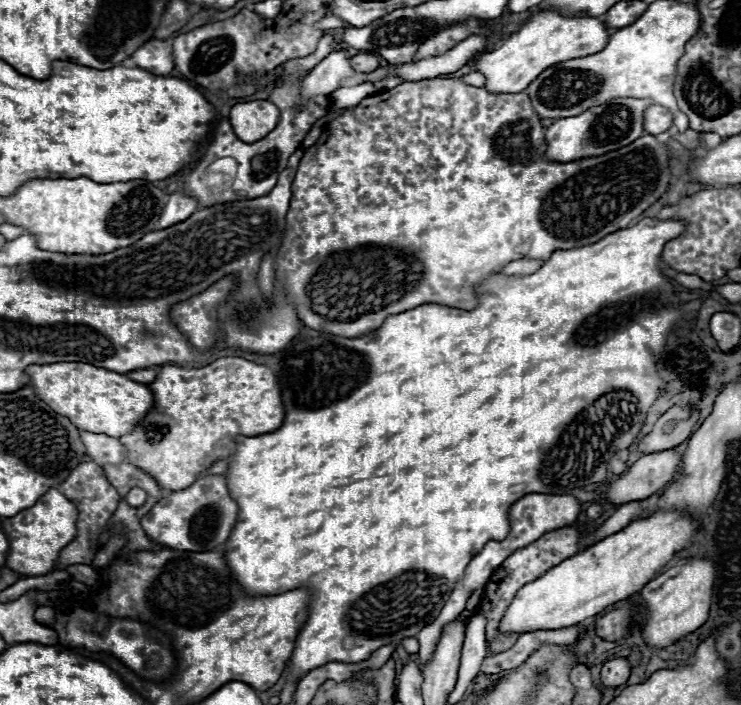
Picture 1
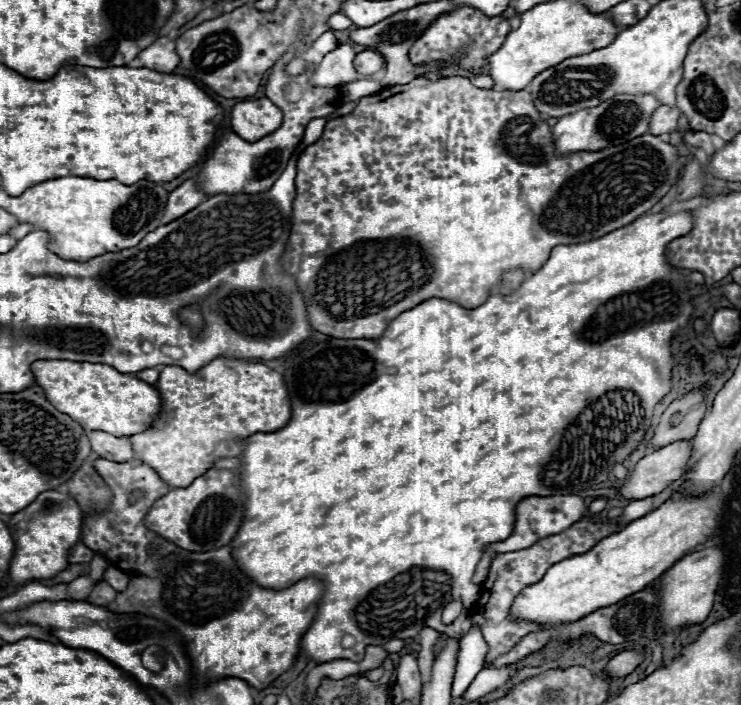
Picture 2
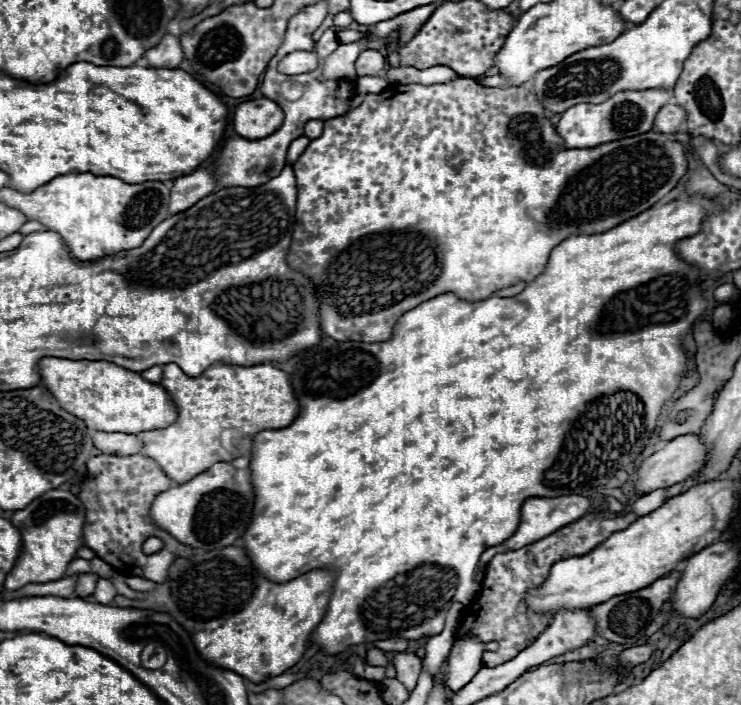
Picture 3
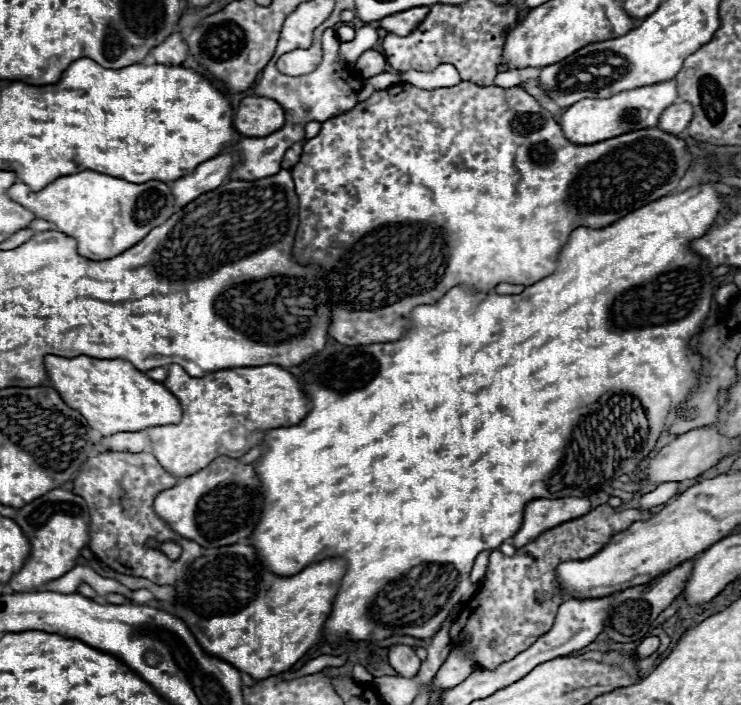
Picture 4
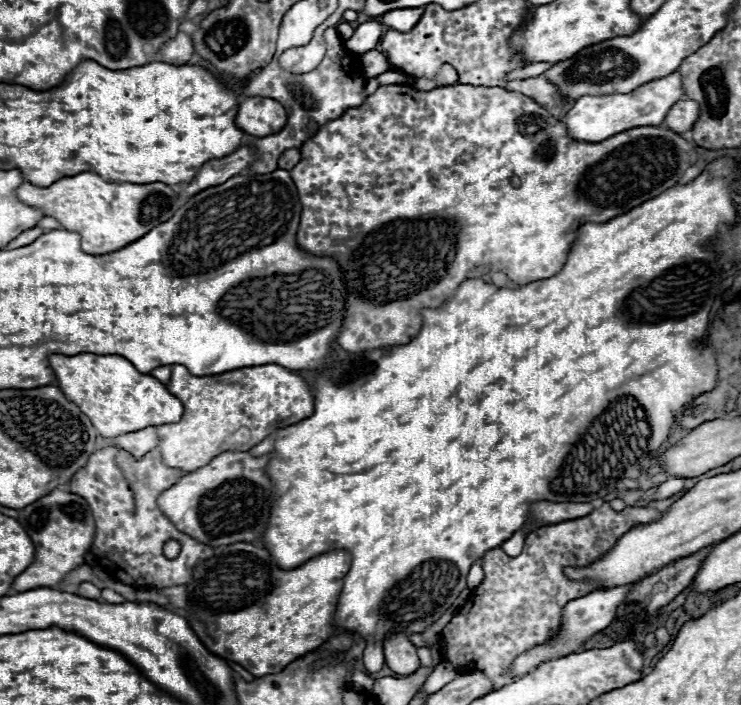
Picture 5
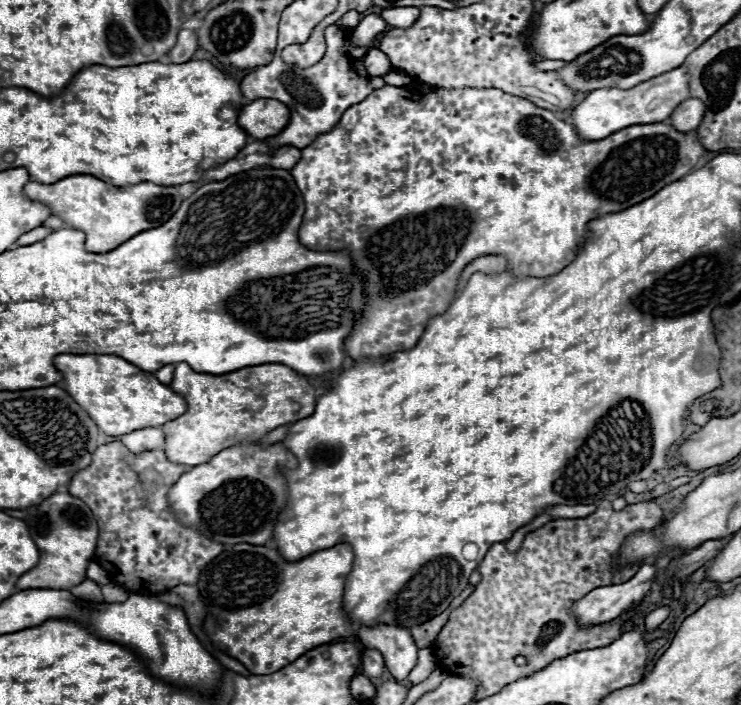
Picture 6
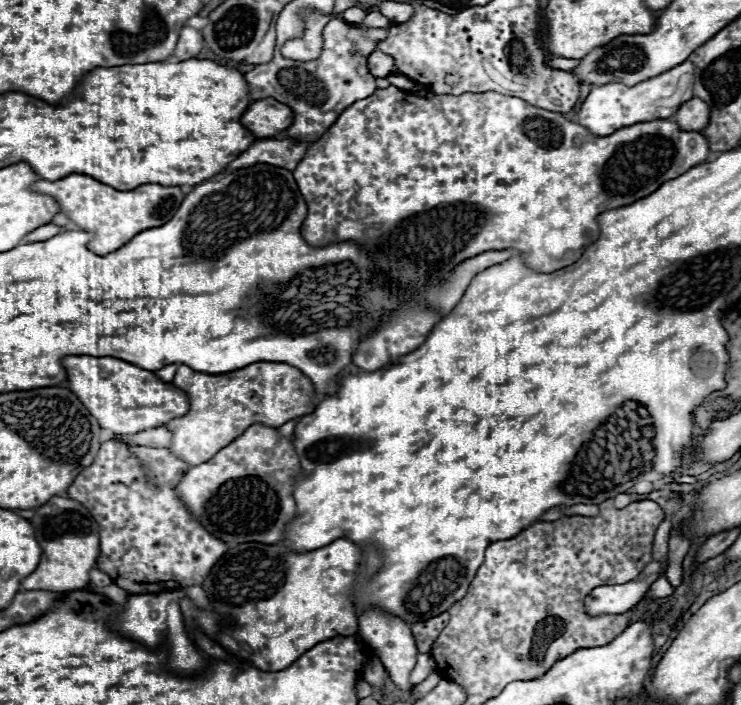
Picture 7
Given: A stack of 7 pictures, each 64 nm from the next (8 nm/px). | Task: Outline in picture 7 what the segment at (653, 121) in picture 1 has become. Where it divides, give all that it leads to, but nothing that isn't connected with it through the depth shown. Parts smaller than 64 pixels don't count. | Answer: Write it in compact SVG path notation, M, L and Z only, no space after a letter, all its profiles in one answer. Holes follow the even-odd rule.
M692 98L678 108L678 112L674 114L674 122L680 126L680 130L686 132L702 130L704 124L708 124L708 116L710 116L708 104L704 104L704 100L700 98Z

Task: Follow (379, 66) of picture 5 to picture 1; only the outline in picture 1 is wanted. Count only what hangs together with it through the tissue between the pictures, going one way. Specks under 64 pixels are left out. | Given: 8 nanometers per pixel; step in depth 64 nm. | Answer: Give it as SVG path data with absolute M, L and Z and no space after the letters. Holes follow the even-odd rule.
M356 54L350 58L350 64L356 72L372 72L372 68L378 68L378 56L372 54Z

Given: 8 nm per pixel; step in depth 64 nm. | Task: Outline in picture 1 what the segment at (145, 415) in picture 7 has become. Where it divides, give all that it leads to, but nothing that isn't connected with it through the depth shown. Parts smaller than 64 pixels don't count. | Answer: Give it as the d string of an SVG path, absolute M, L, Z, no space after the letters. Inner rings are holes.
M56 362L56 364L32 364L26 368L26 374L30 376L30 386L34 388L36 396L44 400L56 414L66 416L76 424L76 428L86 430L86 432L96 432L96 434L106 434L106 436L122 436L124 432L132 432L132 428L140 422L140 416L152 408L152 392L146 384L138 384L124 374L108 372L106 368L96 368L92 364L84 362Z

